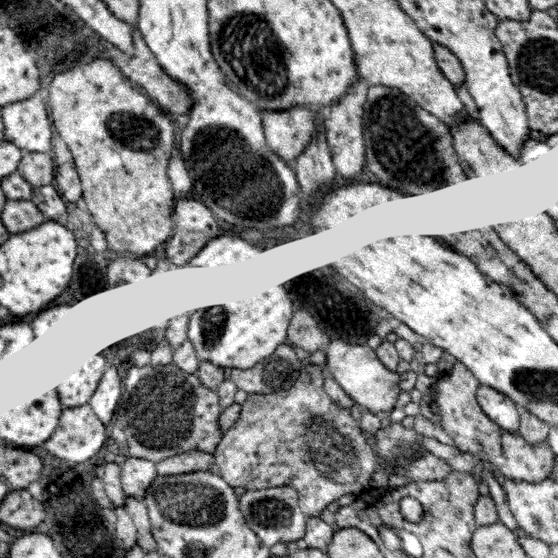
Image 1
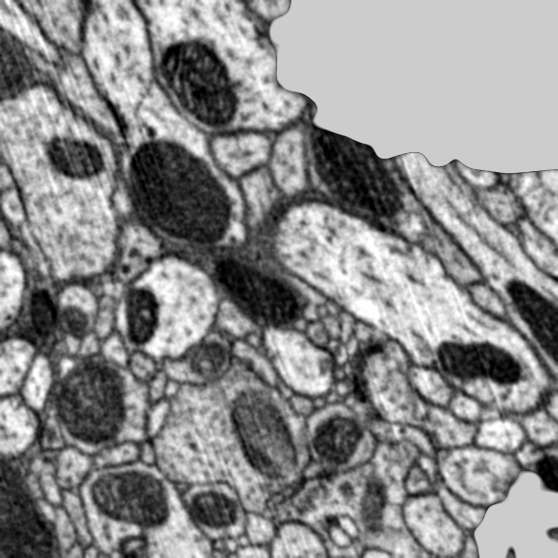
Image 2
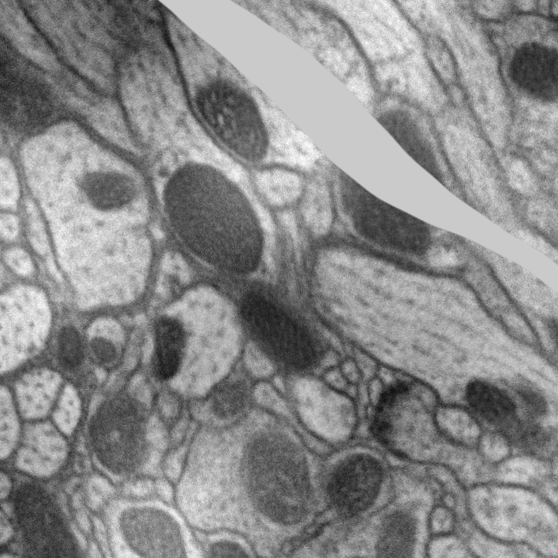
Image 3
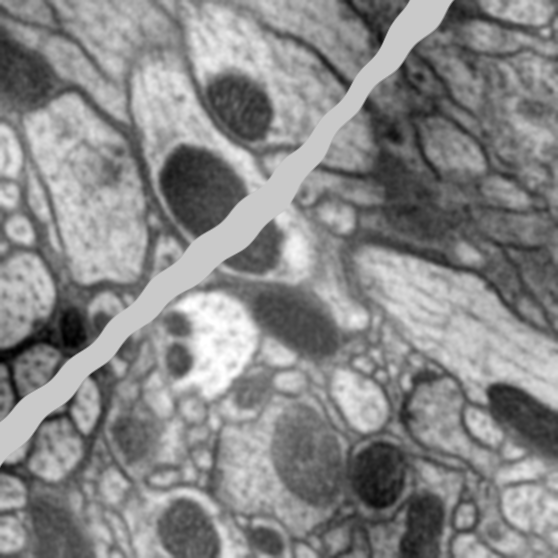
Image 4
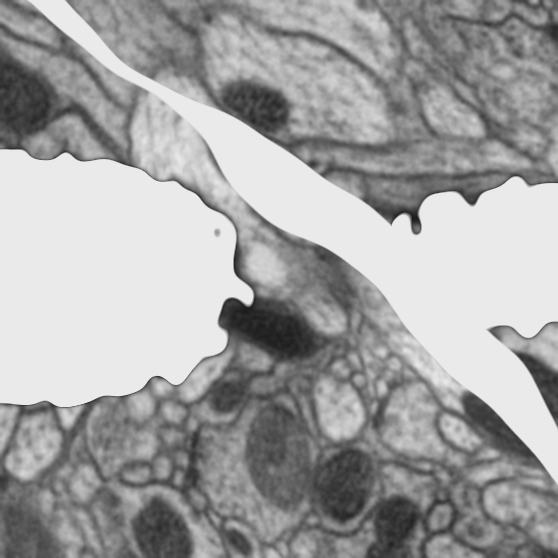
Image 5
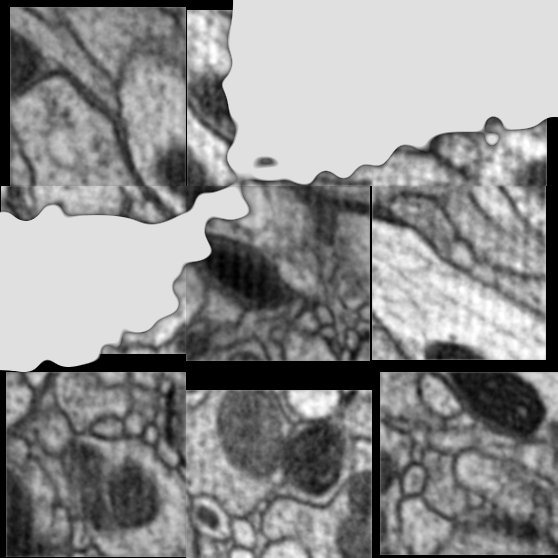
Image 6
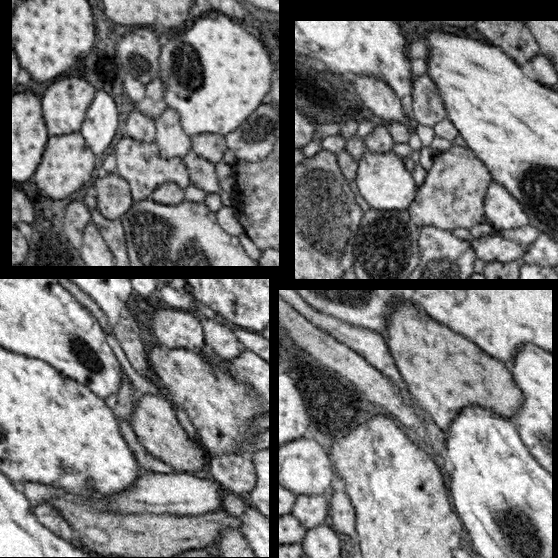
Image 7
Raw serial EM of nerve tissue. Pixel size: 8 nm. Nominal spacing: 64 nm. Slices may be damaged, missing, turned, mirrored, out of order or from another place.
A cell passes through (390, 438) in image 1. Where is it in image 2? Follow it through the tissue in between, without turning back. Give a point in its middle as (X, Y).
(338, 440)

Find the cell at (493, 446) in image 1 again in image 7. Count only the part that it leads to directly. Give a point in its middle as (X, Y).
(453, 198)

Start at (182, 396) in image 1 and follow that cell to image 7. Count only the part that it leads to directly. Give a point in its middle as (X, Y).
(141, 164)

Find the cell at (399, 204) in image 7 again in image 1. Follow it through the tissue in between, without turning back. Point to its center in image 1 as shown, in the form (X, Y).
(375, 388)

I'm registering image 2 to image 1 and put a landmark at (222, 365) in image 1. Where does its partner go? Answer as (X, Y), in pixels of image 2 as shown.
(154, 352)

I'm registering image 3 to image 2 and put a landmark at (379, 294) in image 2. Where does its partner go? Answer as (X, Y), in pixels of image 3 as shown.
(404, 336)

